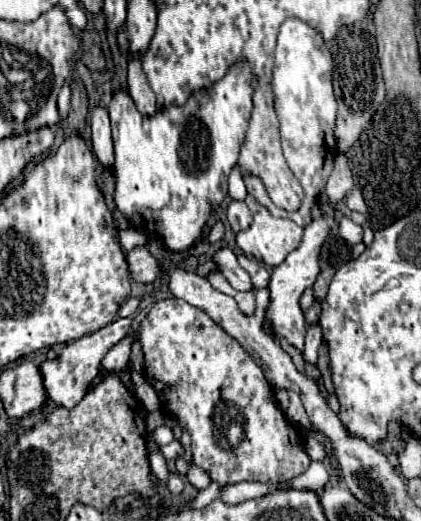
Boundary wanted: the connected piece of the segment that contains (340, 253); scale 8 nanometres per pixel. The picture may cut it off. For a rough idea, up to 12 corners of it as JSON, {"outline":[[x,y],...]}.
{"outline":[[334,231],[320,253],[314,295],[324,299],[332,275],[350,261],[350,245]]}

